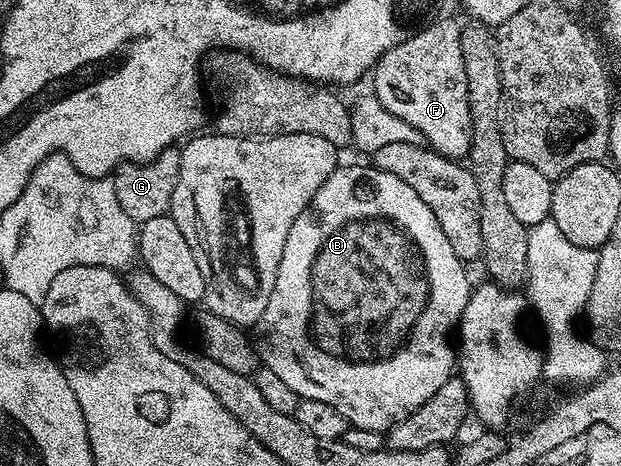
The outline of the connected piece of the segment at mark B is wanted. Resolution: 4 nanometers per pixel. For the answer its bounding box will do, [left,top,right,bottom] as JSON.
[253,164,473,432]

